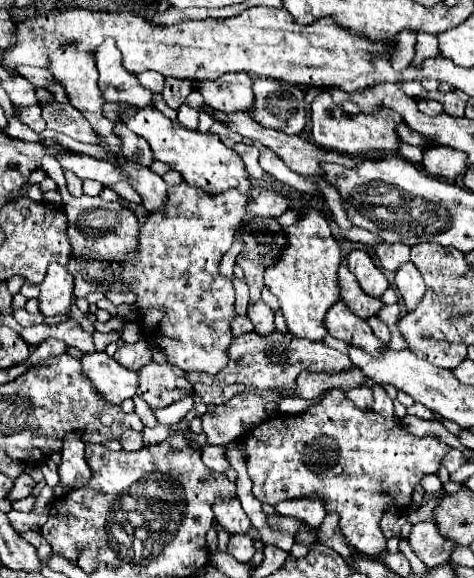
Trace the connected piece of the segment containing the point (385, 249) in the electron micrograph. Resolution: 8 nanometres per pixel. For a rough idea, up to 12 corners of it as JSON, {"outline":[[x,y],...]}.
{"outline":[[374,246],[380,266],[396,272],[410,260],[410,246]]}

